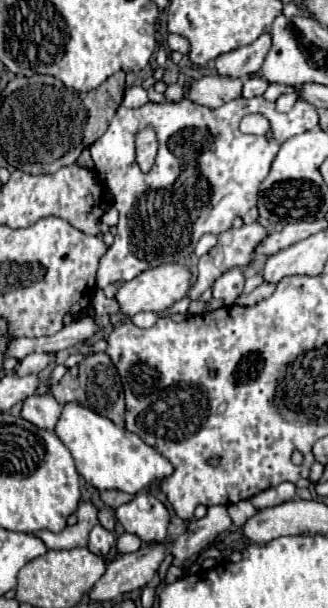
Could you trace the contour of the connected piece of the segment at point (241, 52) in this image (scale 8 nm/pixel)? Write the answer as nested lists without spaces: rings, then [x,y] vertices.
[[[263,34],[259,40],[255,40],[249,46],[237,48],[237,50],[227,52],[227,54],[221,54],[215,60],[217,74],[219,76],[229,76],[229,78],[253,76],[253,74],[259,72],[269,48],[271,48],[271,36]]]

